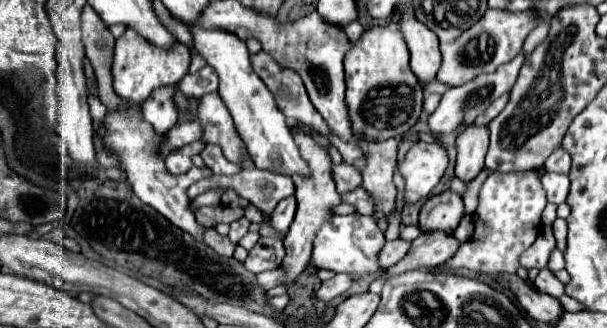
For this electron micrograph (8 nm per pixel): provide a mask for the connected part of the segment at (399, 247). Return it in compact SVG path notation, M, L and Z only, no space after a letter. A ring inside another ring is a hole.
M401 238L385 242L385 248L381 250L381 256L379 256L381 266L387 266L387 268L389 268L389 266L397 264L397 262L409 252L409 246L411 246L411 242L401 240Z

